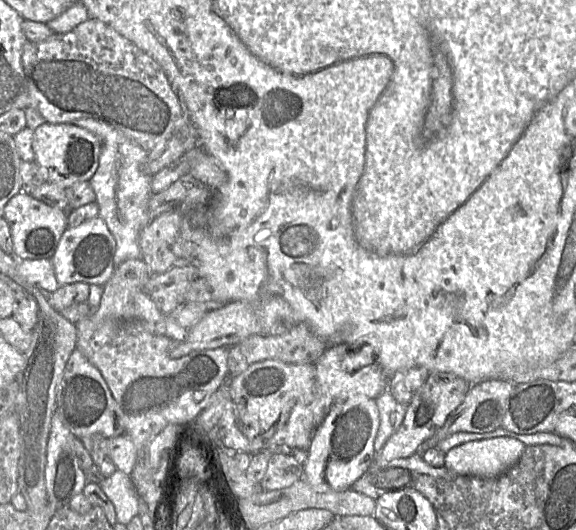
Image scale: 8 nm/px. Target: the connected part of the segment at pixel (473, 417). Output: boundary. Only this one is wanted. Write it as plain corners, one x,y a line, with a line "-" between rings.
488,379
477,384
471,384
461,404
449,414
440,429
420,445
417,453
422,455
424,451
436,448
439,442
458,432
485,433
501,428
508,398
515,386
513,382
505,379

